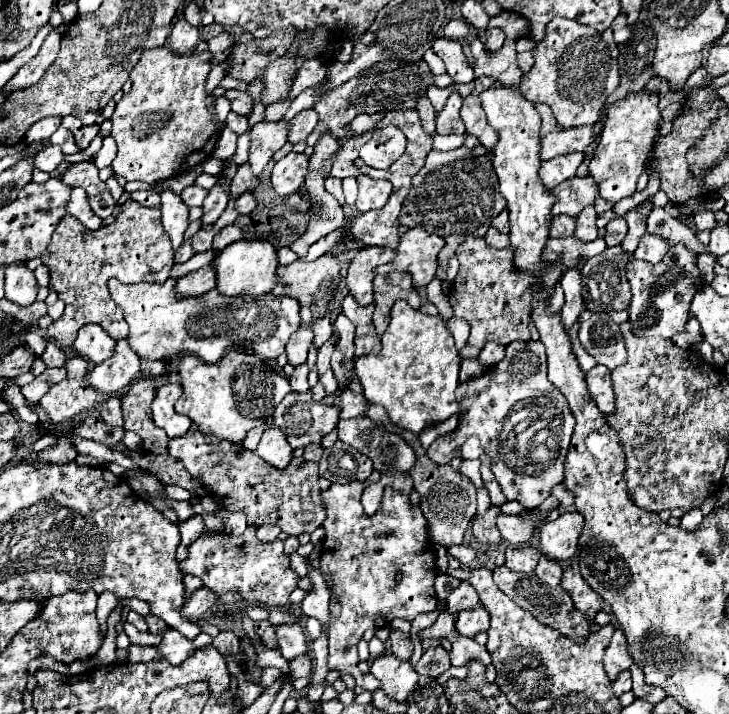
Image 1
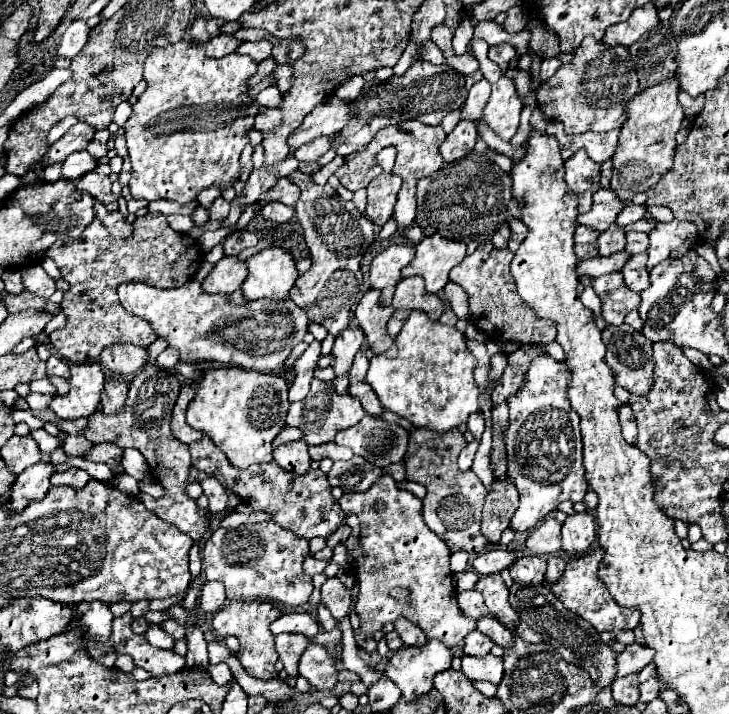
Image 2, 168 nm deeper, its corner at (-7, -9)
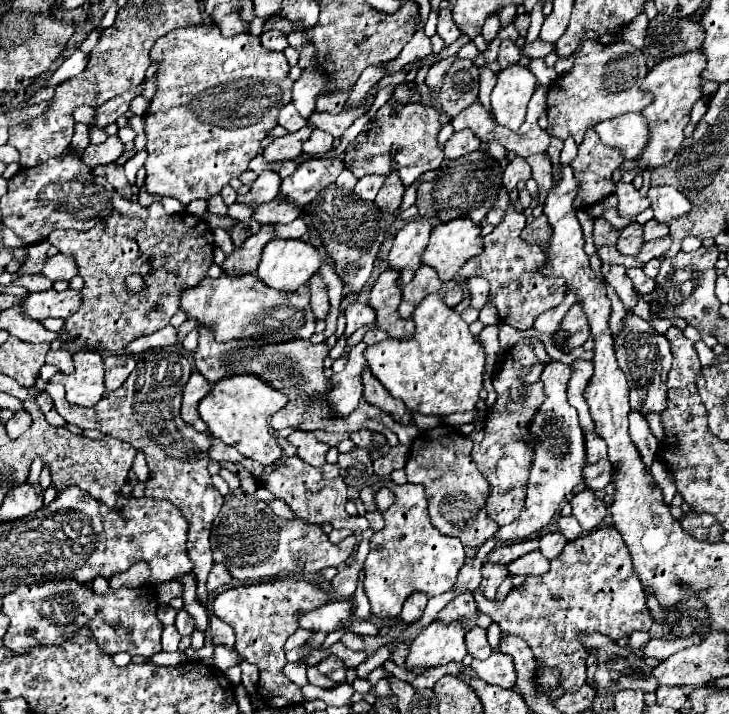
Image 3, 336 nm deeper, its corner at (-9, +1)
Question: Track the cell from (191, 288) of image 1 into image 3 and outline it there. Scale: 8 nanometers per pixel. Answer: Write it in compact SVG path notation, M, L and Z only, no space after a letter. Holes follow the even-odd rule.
M265 224L261 226L261 230L247 238L247 242L235 250L235 254L227 256L225 262L223 262L223 270L229 274L229 276L241 276L241 274L249 274L249 272L255 272L259 262L261 262L261 250L267 242L271 242L275 238L275 230L273 226Z

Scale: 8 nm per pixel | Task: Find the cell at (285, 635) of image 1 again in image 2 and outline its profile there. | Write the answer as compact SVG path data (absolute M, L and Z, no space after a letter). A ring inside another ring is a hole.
M309 644L299 660L299 676L305 676L311 686L331 690L337 684L337 668L323 646Z

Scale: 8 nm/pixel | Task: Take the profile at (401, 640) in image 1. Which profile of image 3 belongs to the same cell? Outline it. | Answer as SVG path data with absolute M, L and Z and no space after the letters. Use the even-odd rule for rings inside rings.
M415 592L407 598L405 606L403 606L403 612L401 612L401 618L411 624L411 622L417 622L421 616L423 616L423 610L427 606L427 596L423 592Z

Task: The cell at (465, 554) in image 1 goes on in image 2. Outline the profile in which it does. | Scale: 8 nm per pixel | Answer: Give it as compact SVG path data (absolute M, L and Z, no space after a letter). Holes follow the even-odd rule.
M491 550L483 552L473 560L473 570L481 576L499 574L503 568L509 568L515 562L515 554L509 550Z

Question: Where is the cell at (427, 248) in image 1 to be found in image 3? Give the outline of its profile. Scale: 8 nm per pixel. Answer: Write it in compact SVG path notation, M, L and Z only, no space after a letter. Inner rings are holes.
M455 218L433 228L429 246L423 252L423 264L433 266L441 280L451 280L459 268L479 256L481 250L481 226L469 218Z

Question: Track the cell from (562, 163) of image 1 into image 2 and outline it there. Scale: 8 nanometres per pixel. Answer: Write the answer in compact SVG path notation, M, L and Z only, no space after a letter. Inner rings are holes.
M579 150L565 160L565 182L579 200L579 212L589 210L591 196L599 188L599 168L601 166L597 162L589 160L585 150Z

